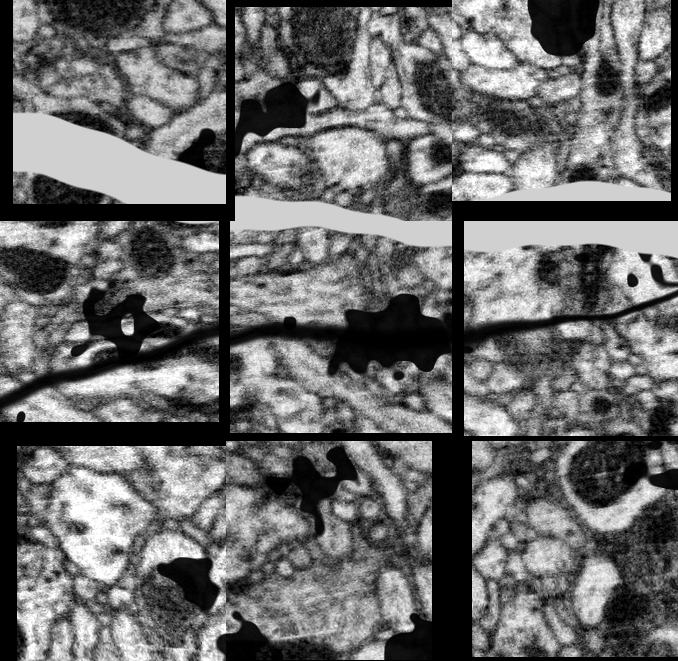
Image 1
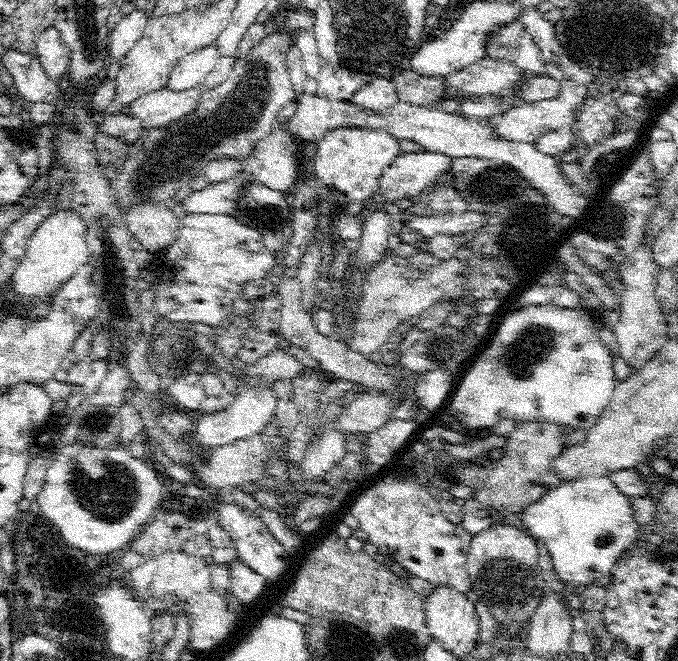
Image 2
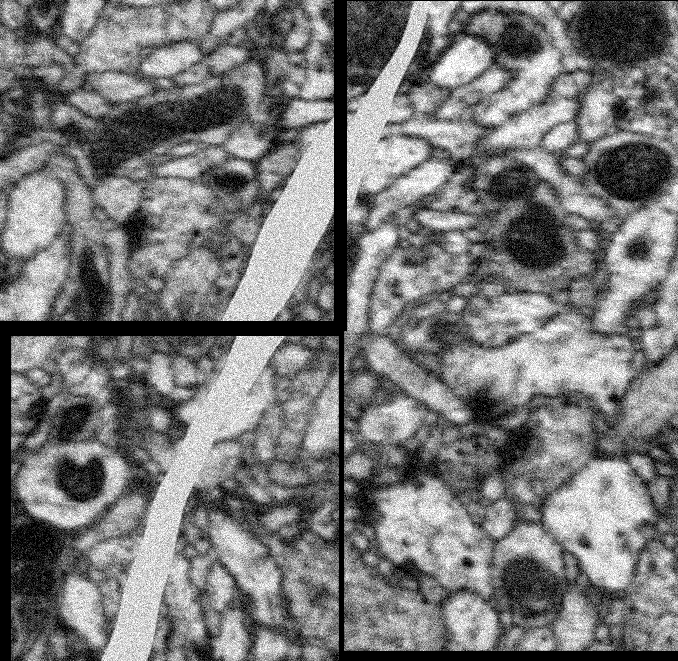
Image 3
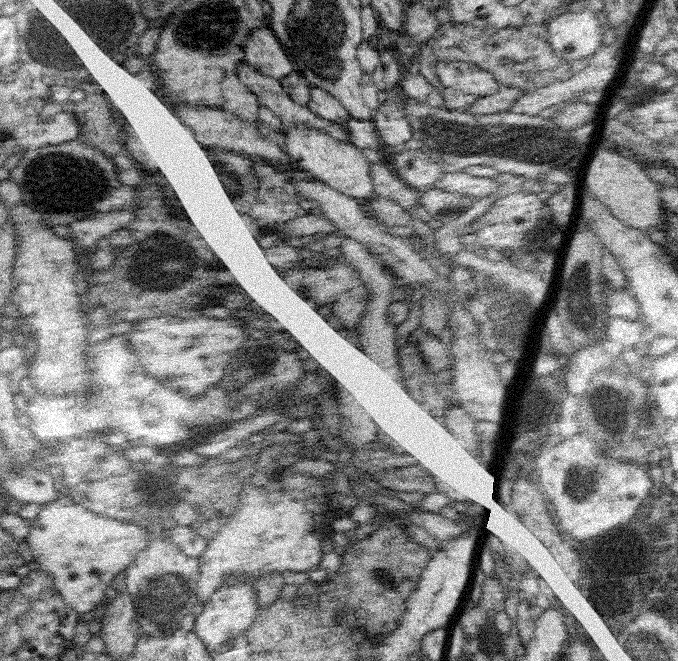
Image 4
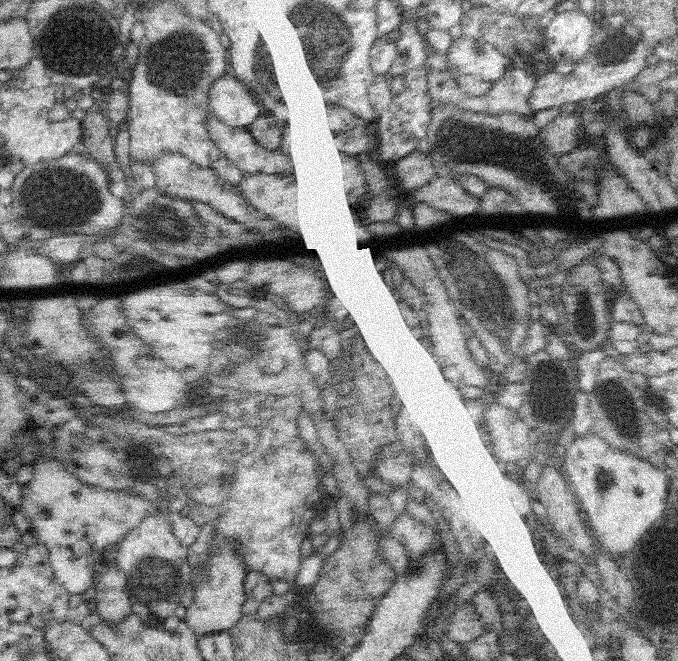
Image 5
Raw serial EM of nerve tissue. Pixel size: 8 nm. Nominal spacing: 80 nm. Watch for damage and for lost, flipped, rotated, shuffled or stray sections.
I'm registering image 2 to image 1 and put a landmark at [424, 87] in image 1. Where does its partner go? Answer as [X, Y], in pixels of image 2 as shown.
[264, 74]

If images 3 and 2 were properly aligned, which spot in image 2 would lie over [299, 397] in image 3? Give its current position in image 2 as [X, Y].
[304, 404]

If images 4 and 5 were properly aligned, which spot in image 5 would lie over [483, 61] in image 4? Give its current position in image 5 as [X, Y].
[498, 44]

